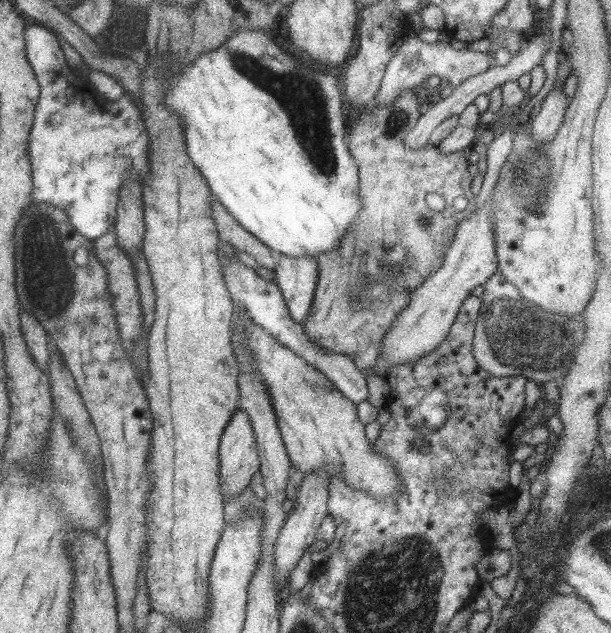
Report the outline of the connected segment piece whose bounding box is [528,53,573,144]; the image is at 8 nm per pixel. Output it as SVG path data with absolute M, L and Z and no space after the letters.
M563 53L553 88L541 103L540 112L533 118L528 118L532 128L532 138L540 144L552 142L558 134L558 128L562 126L562 120L564 120L569 104L564 92L564 81L572 72L570 59Z

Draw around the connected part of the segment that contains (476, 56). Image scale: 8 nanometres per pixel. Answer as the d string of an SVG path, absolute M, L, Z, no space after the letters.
M418 34L412 38L407 37L402 45L385 70L380 90L375 96L375 102L378 102L378 106L392 104L398 98L398 94L418 86L418 84L434 75L440 76L441 80L447 80L450 86L456 88L467 78L482 74L488 68L493 67L496 52L499 49L505 49L502 37L498 37L490 42L489 50L485 54L474 52L467 48L454 50L452 44L446 42L438 41L430 44L430 42L424 42Z

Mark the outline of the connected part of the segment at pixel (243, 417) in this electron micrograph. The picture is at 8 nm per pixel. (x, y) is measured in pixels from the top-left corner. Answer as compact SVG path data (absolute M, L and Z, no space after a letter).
M239 410L234 413L232 421L224 430L224 434L220 439L219 446L219 460L220 460L220 492L224 499L234 498L240 492L244 492L244 488L248 488L252 476L256 474L261 468L261 461L259 458L259 450L257 446L256 436L249 418L244 410Z

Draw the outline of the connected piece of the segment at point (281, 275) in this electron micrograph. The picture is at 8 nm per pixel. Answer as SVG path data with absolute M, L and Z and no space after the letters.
M273 251L275 260L274 282L280 287L290 316L303 323L313 306L313 298L318 284L316 258L310 256L286 256Z

